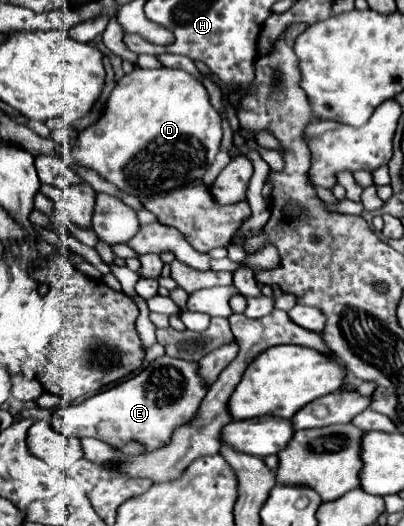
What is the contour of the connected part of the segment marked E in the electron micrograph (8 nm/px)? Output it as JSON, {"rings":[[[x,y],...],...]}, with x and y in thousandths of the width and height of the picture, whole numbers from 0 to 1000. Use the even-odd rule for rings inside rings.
{"rings":[[[408,673],[399,681],[384,681],[379,692],[354,700],[324,722],[309,722],[270,741],[240,745],[200,768],[146,776],[131,787],[126,806],[141,821],[171,833],[225,829],[260,837],[280,852],[300,852],[319,837],[344,837],[364,852],[389,856],[403,844],[413,844],[428,814],[478,795],[478,787],[493,776],[493,764],[512,749],[507,734],[488,715],[488,700],[493,696],[483,688],[458,688]]]}

